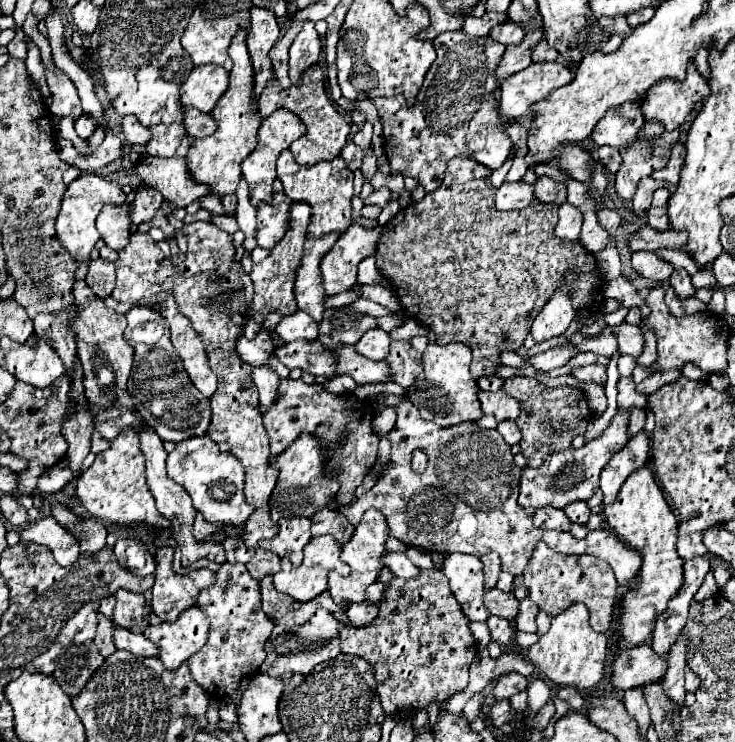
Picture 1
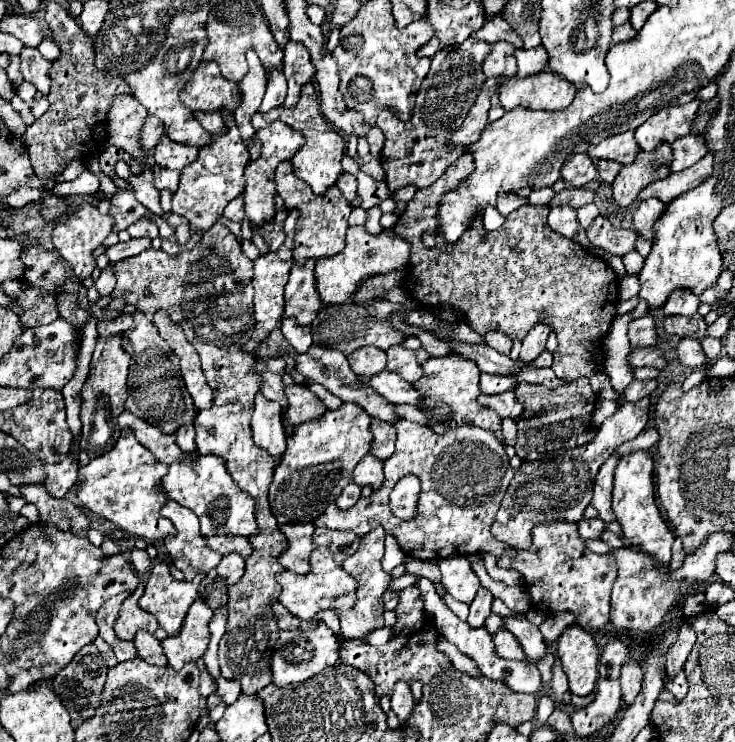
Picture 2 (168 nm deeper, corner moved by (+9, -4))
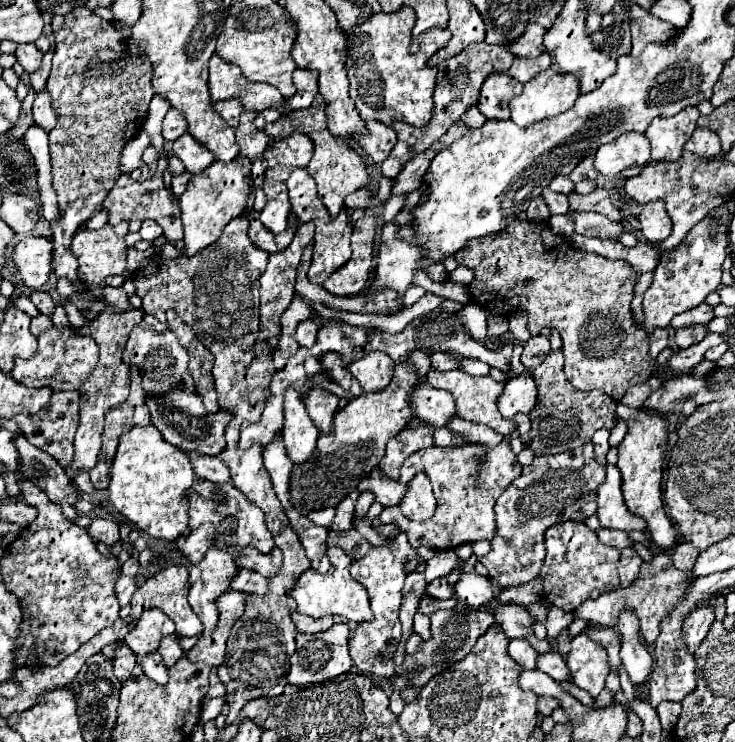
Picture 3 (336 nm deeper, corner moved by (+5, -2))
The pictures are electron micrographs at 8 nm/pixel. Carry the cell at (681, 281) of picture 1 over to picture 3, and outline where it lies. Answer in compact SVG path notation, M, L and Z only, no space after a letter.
M704 302L704 304L696 306L696 308L692 308L692 310L684 312L684 314L674 316L674 320L672 320L672 328L678 330L678 328L696 326L696 324L704 324L704 326L708 326L712 318L714 318L714 310L712 310L712 306L708 306L708 304Z

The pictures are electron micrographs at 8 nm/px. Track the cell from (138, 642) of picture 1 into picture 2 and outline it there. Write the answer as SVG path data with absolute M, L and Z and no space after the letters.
M138 632L136 640L132 640L132 644L138 650L138 658L142 658L144 662L154 664L154 666L164 666L166 664L166 656L162 652L160 640L154 638L154 634L150 634L150 632Z

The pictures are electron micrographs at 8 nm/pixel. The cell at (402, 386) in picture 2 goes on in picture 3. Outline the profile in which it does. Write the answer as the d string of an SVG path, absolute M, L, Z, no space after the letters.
M428 382L416 386L410 400L414 414L432 426L446 426L448 420L456 416L452 394L448 394L446 390L436 390L428 386Z

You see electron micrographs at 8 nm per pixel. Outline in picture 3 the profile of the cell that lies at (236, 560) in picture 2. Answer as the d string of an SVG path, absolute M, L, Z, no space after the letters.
M240 568L236 578L232 580L232 590L246 592L246 594L266 594L268 584L266 584L266 578L262 574L248 570L248 568Z

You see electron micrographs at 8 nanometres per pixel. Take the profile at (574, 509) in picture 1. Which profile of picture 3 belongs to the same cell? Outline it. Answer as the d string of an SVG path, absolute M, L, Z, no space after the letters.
M600 528L598 530L598 538L600 538L600 542L604 542L604 544L608 544L608 546L614 546L614 548L618 548L618 550L622 550L622 548L632 548L634 546L634 540L626 534L626 532L620 532L620 530L608 530L608 528Z

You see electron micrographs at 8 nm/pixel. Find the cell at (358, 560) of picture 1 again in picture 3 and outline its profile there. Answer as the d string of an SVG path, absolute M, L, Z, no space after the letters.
M398 534L392 540L390 546L382 546L382 548L372 546L362 560L352 564L352 576L360 584L364 584L364 588L368 590L370 608L374 612L374 620L358 624L358 628L352 632L352 638L350 638L352 662L366 676L391 678L392 674L394 674L392 656L394 656L398 644L402 642L402 624L400 624L400 618L398 618L398 610L400 610L402 588L404 588L404 580L406 580L404 564L410 558L416 558L416 556L418 554L416 554L416 550L412 550L412 546L408 544L406 536Z

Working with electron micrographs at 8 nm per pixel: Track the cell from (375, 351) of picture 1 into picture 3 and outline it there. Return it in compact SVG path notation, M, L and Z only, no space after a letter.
M368 352L362 360L350 366L350 372L366 394L384 390L384 386L388 386L388 382L392 380L394 360L384 352Z

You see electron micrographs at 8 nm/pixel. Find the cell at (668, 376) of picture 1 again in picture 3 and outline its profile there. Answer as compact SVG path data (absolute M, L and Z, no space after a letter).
M652 376L648 382L636 384L636 386L628 388L628 392L624 394L624 398L620 402L626 404L626 406L630 406L630 408L640 408L644 404L644 398L648 398L660 386L662 386L662 380L656 378L656 376Z

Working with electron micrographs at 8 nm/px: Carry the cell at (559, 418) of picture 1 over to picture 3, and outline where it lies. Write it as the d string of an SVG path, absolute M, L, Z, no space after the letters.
M560 348L552 350L546 360L532 372L532 376L538 384L538 404L530 412L532 430L528 446L534 450L536 456L574 450L582 444L588 444L596 430L612 430L616 426L616 400L608 398L600 390L580 392L570 386L570 382L564 378L564 358Z

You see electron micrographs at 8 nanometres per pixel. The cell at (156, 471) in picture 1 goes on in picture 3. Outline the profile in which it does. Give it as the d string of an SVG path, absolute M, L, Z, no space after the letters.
M210 548L202 562L190 564L188 602L194 610L194 614L204 624L204 636L212 634L216 630L218 622L218 610L216 610L216 598L224 594L230 588L232 574L236 574L238 566L230 558L230 554Z

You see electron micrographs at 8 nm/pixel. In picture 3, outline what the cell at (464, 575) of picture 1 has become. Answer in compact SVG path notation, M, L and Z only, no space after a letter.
M476 572L462 574L462 578L456 584L456 594L462 602L466 602L474 610L480 610L484 604L488 604L496 598L490 578L480 576Z

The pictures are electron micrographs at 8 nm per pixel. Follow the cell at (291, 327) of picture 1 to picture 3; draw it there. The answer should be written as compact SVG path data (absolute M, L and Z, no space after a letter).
M304 320L300 322L300 326L296 328L296 340L300 346L314 346L316 342L316 334L318 334L318 326L312 320Z

